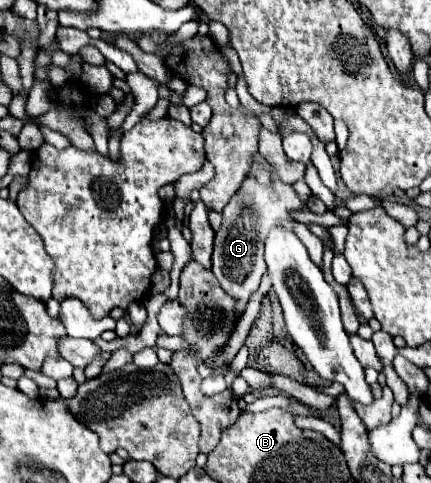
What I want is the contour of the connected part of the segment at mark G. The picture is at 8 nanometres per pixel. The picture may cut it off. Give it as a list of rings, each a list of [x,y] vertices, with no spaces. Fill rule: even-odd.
[[[253,169],[249,171],[245,185],[241,185],[241,193],[229,201],[223,213],[223,225],[215,233],[215,249],[213,249],[213,273],[221,287],[237,299],[237,315],[241,317],[245,311],[245,303],[253,291],[257,291],[259,281],[265,273],[265,261],[263,261],[263,241],[267,237],[267,231],[273,225],[285,225],[287,229],[293,227],[293,219],[289,217],[291,209],[301,209],[305,203],[299,201],[295,191],[281,183],[273,175],[271,187],[261,187],[257,181],[253,181]]]

